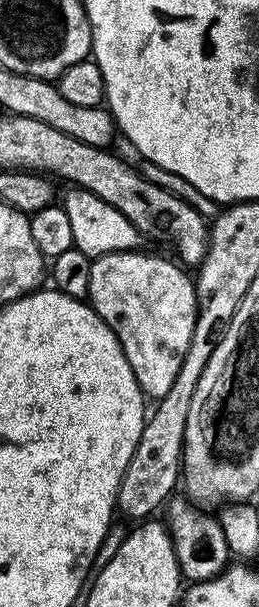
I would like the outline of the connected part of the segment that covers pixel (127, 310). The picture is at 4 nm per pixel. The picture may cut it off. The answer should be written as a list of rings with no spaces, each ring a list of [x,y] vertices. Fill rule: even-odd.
[[[139,249],[97,256],[90,265],[88,302],[116,333],[143,396],[157,401],[172,389],[172,381],[184,365],[184,353],[188,353],[192,329],[196,329],[198,288],[173,258],[161,259],[144,252]]]

